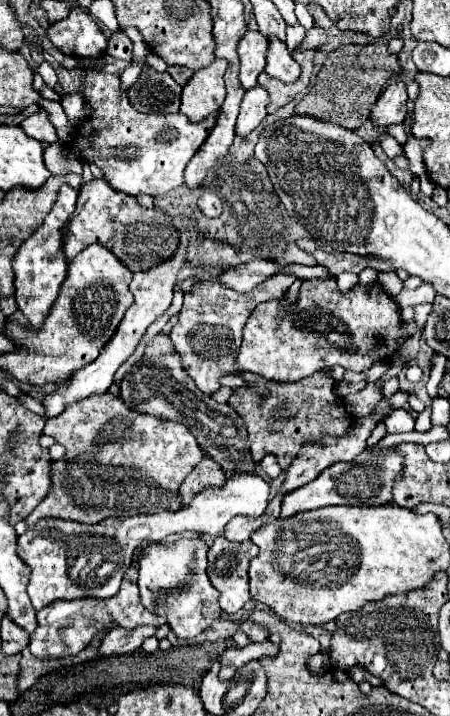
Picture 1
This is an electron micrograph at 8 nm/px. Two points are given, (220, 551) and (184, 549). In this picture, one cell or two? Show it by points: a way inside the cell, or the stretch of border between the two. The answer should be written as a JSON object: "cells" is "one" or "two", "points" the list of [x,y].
{"cells":"two","points":[[209,548],[209,551],[207,552],[207,576],[209,577],[211,584],[219,591],[219,606],[221,607],[222,611]]}

